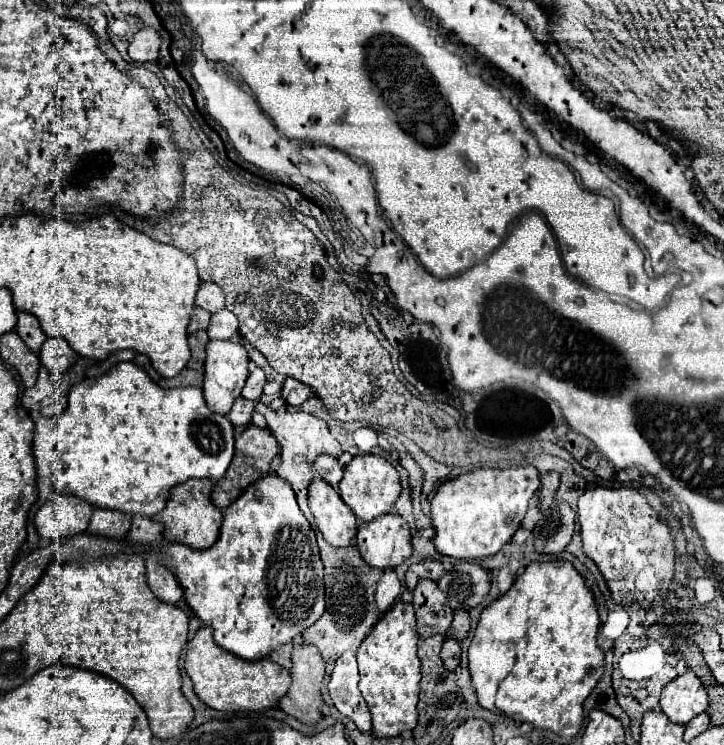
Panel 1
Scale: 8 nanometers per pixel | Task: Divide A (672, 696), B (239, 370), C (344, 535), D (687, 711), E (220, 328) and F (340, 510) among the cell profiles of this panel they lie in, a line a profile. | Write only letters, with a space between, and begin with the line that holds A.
A D
B
C F
E

